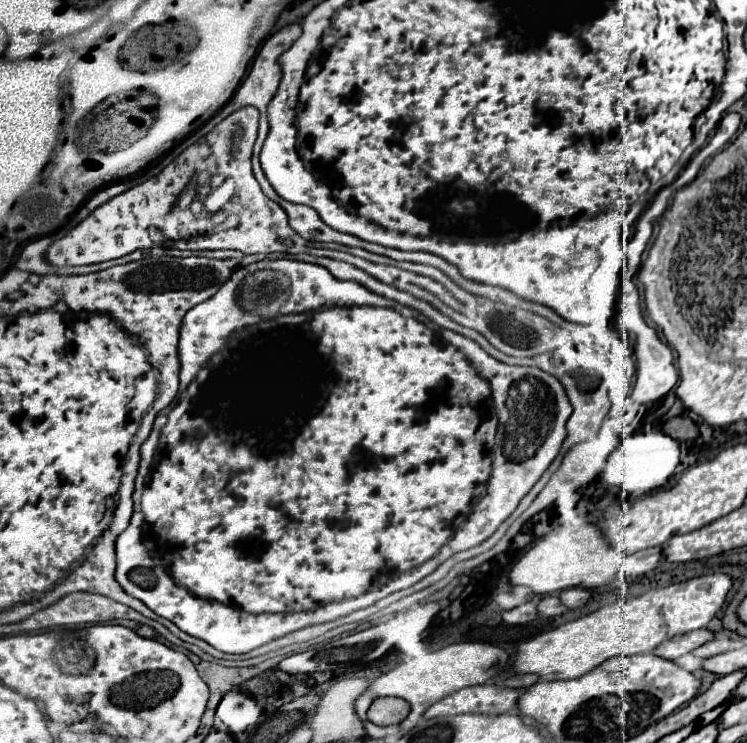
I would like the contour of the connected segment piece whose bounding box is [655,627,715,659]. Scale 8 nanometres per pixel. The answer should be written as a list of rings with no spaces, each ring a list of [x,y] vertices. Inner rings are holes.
[[[697,629],[697,631],[689,631],[685,635],[677,635],[665,643],[661,643],[661,647],[655,649],[655,655],[665,655],[665,659],[677,659],[693,649],[697,649],[699,645],[711,641],[715,637],[715,633],[711,629]]]

